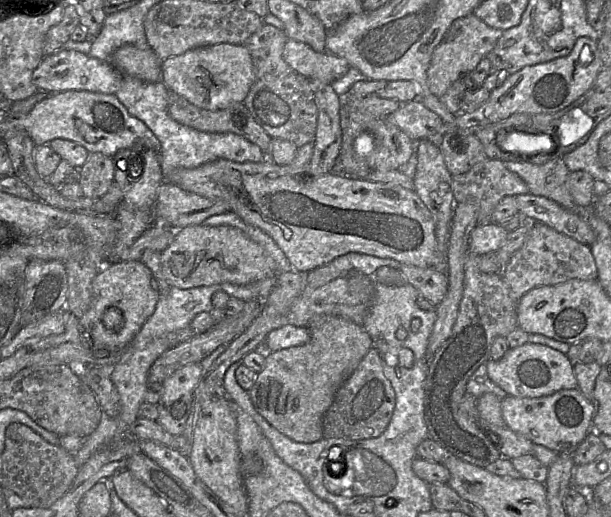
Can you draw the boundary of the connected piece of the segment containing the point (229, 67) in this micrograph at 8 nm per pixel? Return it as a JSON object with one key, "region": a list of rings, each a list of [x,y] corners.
{"region":[[[244,45],[203,46],[162,61],[161,80],[172,93],[205,110],[220,110],[242,103],[253,81],[253,62]]]}

